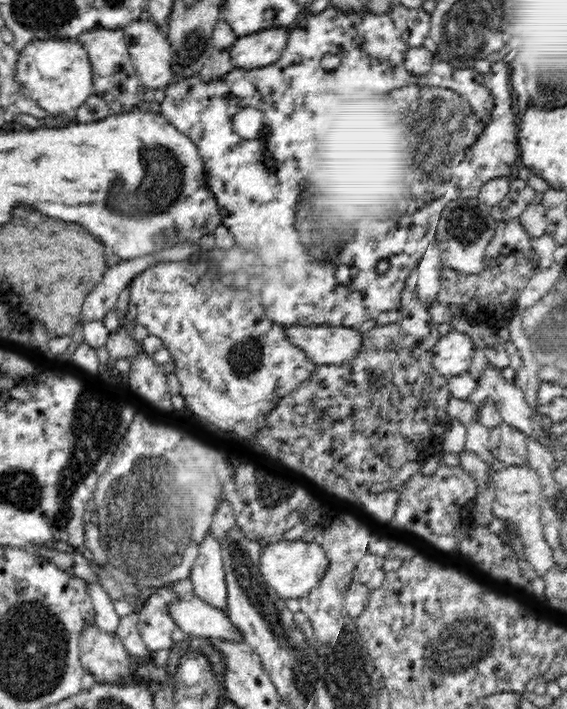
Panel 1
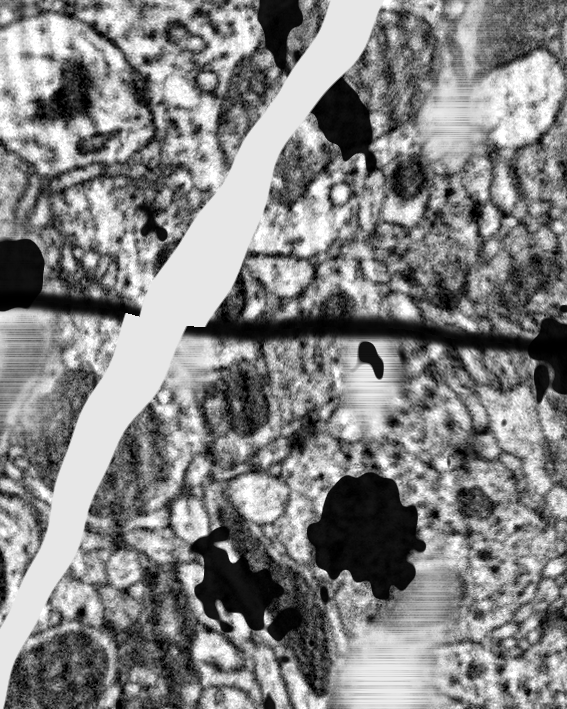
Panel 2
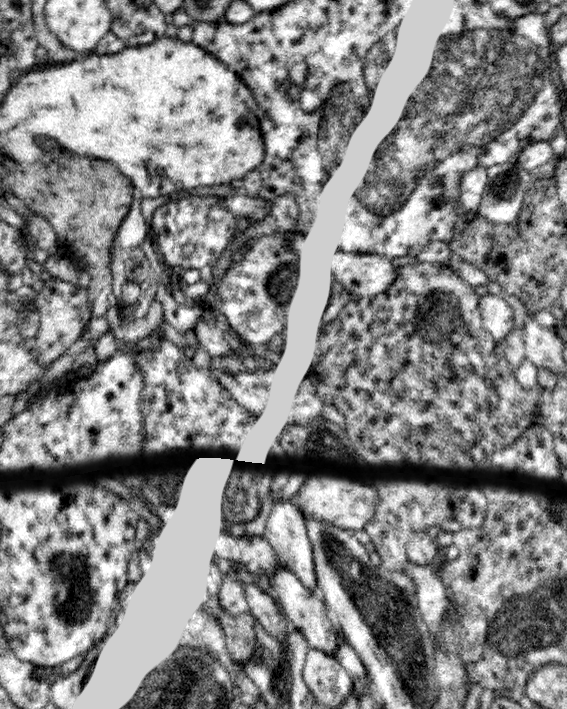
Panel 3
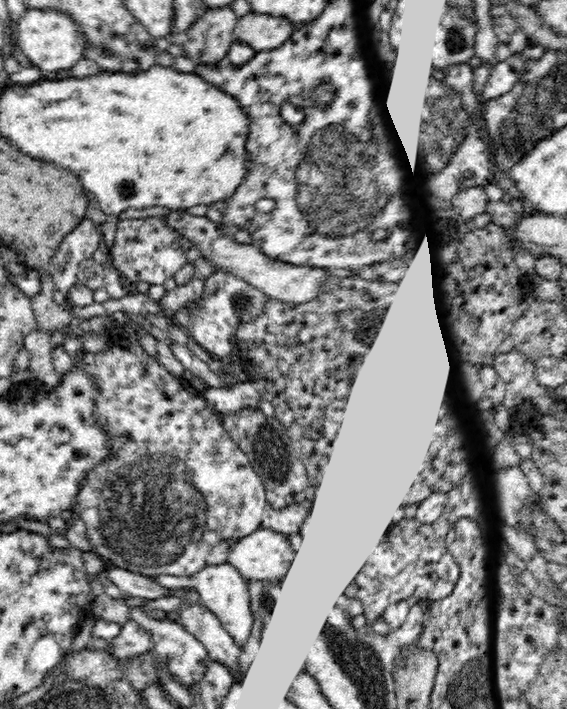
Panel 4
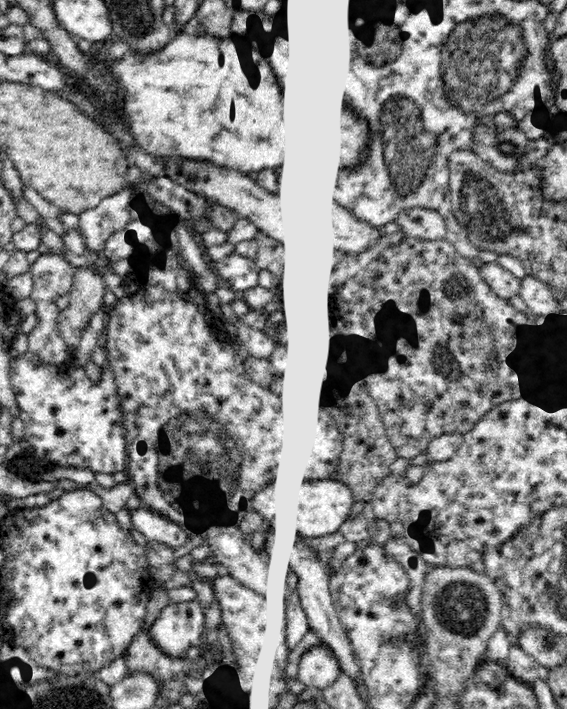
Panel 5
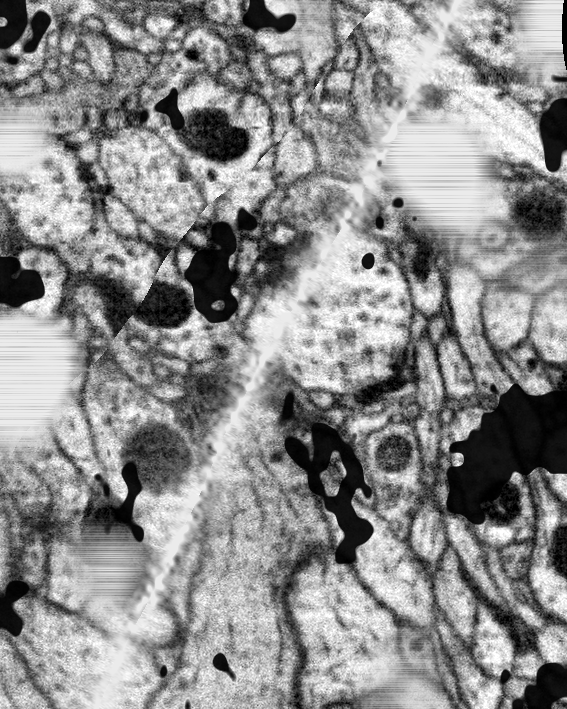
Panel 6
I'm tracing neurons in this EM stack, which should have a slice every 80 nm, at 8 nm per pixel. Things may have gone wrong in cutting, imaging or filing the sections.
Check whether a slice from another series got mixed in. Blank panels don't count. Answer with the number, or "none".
6

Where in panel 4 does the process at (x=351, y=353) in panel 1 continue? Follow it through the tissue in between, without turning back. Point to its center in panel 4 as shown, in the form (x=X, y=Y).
(x=295, y=285)

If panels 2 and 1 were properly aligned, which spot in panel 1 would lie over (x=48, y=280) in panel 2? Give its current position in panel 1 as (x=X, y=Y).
(x=105, y=359)

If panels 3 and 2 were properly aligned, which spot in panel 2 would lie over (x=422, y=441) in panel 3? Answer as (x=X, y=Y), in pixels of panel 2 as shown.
(x=320, y=365)

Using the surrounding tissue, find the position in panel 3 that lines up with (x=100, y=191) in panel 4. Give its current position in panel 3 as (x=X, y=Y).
(x=139, y=175)

